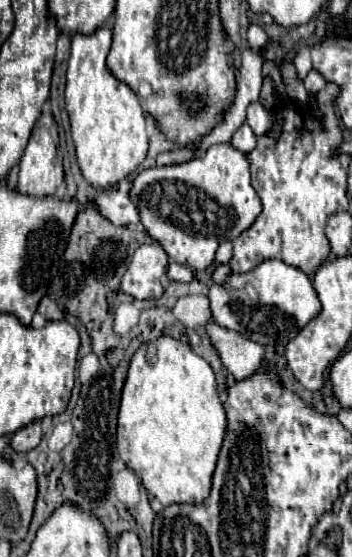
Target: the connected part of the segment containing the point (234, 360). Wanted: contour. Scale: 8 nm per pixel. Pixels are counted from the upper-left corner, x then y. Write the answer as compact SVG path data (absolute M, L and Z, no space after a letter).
M211 321L207 325L207 333L209 333L213 347L217 349L225 369L237 381L249 379L253 373L257 373L265 367L263 345L257 345L229 329L221 329L215 321Z

